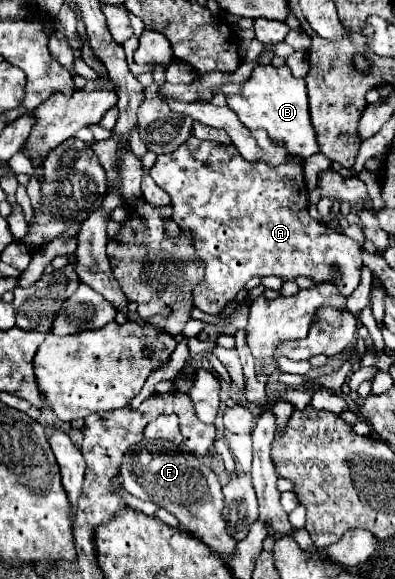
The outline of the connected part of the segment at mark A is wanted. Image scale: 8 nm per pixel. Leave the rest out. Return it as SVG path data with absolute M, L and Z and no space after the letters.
M189 137L177 151L173 153L167 153L167 155L159 155L153 169L151 169L151 177L153 181L165 191L169 193L171 197L171 207L173 207L173 213L171 217L175 219L175 223L181 227L183 233L189 233L193 237L193 247L195 247L195 253L197 253L197 259L203 263L205 267L205 275L201 279L201 283L197 287L193 287L193 305L197 309L201 309L203 313L209 313L209 315L215 315L219 313L235 295L239 289L245 287L245 283L251 279L251 277L267 277L267 275L275 275L275 277L281 277L283 281L293 281L297 279L299 275L305 275L313 281L331 281L335 283L335 287L339 289L339 293L343 297L349 297L359 281L361 281L361 267L363 267L363 261L361 261L361 247L357 241L349 239L347 235L343 233L337 233L337 231L331 231L327 225L315 221L311 215L309 215L309 199L307 199L307 187L305 187L305 179L303 179L303 157L295 157L291 155L291 159L287 159L283 165L267 165L265 161L245 161L239 151L235 149L235 145L215 145L215 141L201 141L197 137Z

